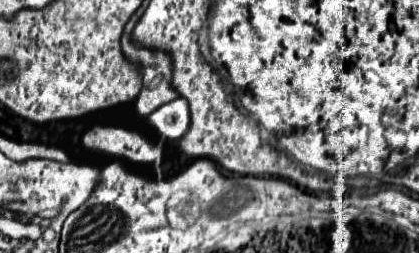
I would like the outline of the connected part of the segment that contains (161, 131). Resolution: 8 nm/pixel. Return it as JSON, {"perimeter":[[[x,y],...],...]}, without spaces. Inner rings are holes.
{"perimeter":[[[177,98],[169,104],[163,104],[153,114],[147,116],[147,122],[155,128],[155,132],[161,138],[179,140],[181,136],[185,136],[185,132],[189,130],[189,124],[191,124],[189,102],[183,98]]]}

